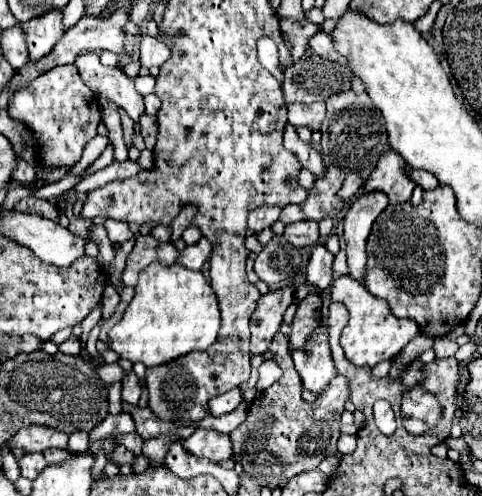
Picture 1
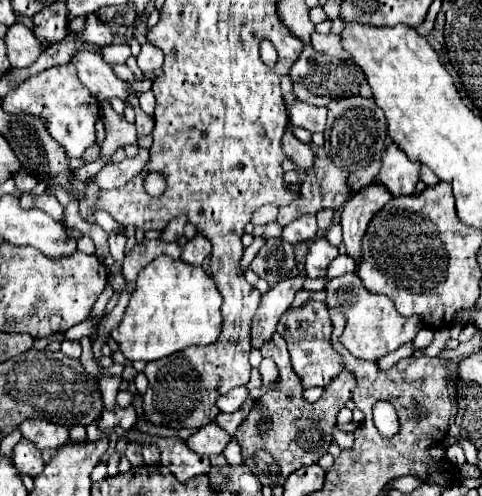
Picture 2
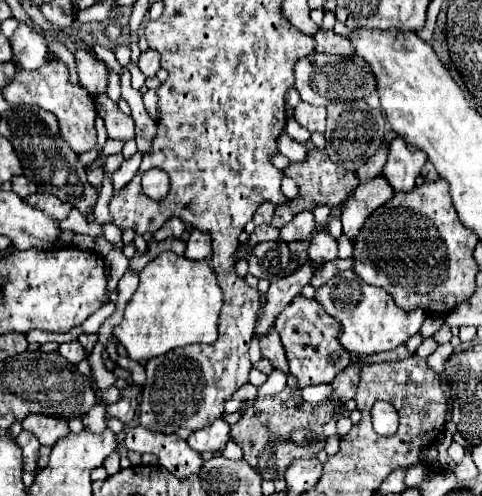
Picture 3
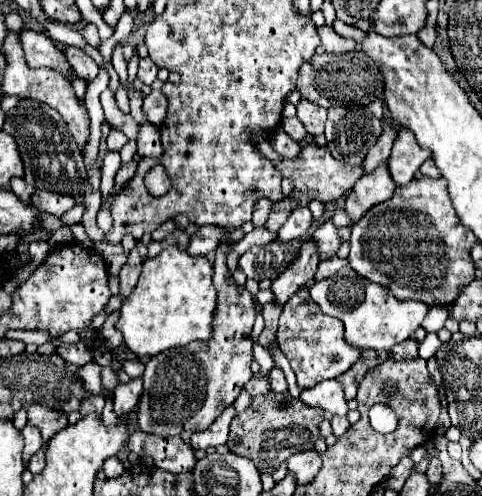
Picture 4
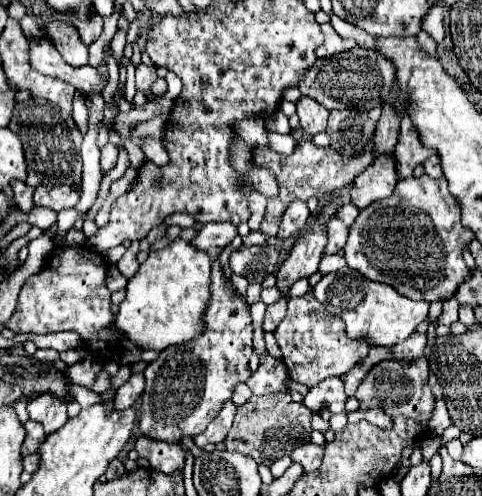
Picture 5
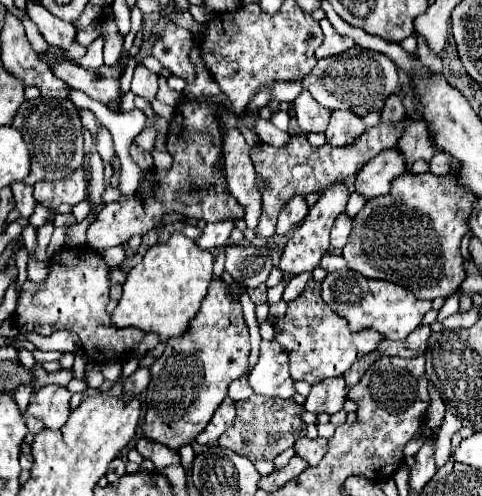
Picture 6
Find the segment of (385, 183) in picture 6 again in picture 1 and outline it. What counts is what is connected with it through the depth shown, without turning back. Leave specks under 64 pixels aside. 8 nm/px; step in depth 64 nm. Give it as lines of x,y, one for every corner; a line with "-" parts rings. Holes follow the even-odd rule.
382,192
362,194
352,202
350,210
344,216
344,236
346,236
346,254
348,254
348,274
364,282
366,272
366,240
374,220
388,206
388,196

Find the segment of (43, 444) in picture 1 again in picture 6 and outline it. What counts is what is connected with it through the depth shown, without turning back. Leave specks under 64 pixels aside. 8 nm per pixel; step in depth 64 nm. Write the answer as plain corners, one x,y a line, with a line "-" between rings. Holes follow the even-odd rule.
58,384
42,386
30,398
28,414
44,420
46,428
58,430
60,426
66,424
66,420
70,416
70,406
68,406
70,396
72,394
64,386
58,386

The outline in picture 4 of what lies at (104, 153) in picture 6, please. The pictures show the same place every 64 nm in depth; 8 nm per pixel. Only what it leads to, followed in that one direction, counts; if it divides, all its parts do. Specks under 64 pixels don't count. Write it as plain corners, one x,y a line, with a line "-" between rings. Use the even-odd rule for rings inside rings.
108,152
104,162
102,162
102,184
100,184
100,192
102,192
102,204
108,202
110,192
114,188
114,176
120,168
120,154
118,152

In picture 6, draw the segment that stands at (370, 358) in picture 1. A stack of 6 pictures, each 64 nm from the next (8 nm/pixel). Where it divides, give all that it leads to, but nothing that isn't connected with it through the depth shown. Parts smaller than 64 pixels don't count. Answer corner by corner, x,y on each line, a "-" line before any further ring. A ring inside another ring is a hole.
352,270
330,272
320,286
320,296
336,314
346,318
352,332
372,328
386,340
404,340
410,332
414,332
420,326
420,320
432,308
432,302
418,300
410,290
398,284
384,280
370,280

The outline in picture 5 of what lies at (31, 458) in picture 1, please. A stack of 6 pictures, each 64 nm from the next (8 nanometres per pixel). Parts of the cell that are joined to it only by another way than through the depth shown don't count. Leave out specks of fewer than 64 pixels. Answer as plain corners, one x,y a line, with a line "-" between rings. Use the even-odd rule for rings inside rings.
28,420
24,428
26,428
26,442
22,446
22,456
28,456
28,454
34,454
40,448
40,444
44,442
46,436
42,432
42,426
32,422
32,420

